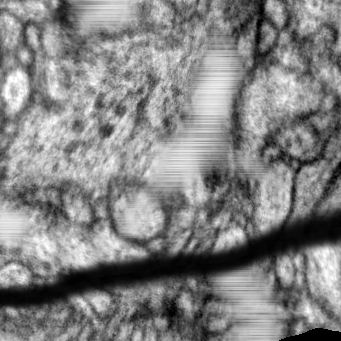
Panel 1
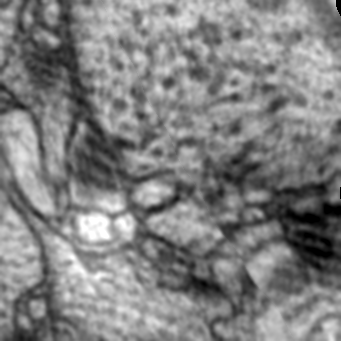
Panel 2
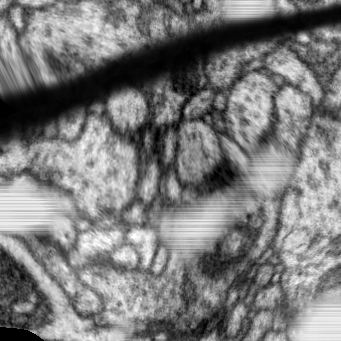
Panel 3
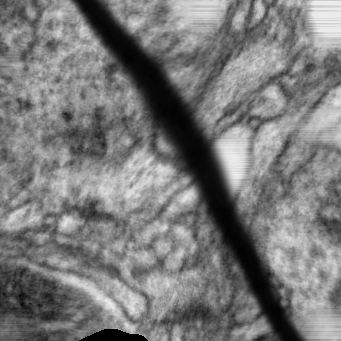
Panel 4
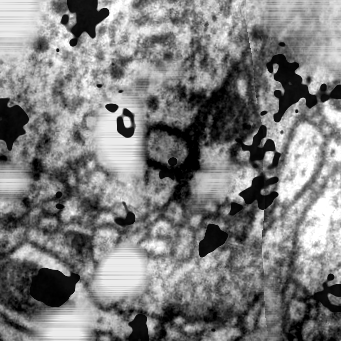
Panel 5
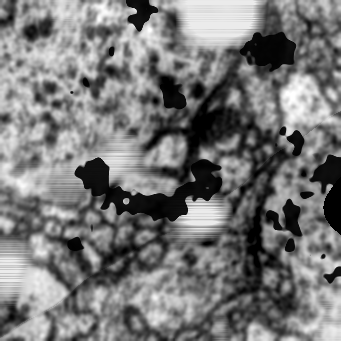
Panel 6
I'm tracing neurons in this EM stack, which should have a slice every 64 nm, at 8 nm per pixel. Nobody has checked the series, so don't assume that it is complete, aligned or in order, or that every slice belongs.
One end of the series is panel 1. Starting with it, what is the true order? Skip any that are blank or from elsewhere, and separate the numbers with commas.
1, 4, 3, 5, 2, 6

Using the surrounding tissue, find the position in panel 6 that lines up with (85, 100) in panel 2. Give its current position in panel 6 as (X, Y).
(234, 61)

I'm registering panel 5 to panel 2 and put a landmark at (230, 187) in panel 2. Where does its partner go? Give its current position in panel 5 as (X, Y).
(74, 194)

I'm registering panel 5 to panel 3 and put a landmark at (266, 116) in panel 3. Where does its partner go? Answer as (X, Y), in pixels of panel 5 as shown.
(309, 170)

